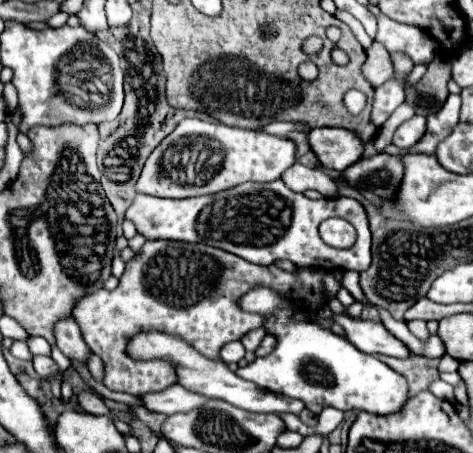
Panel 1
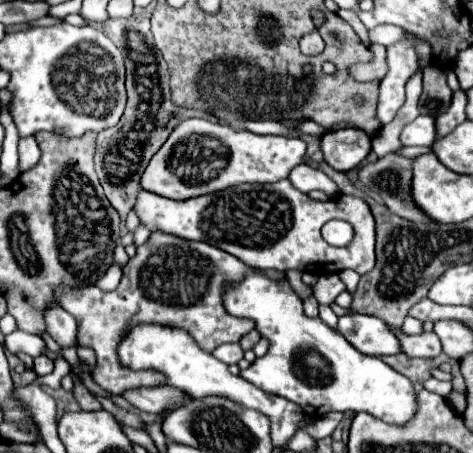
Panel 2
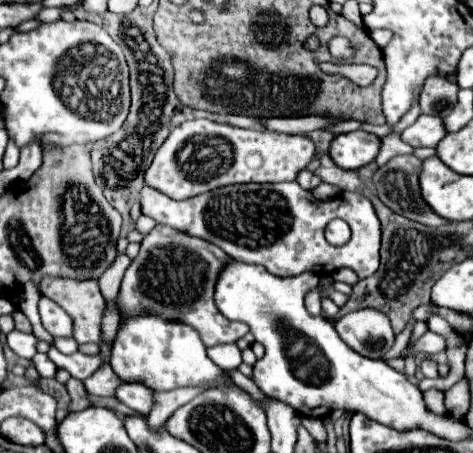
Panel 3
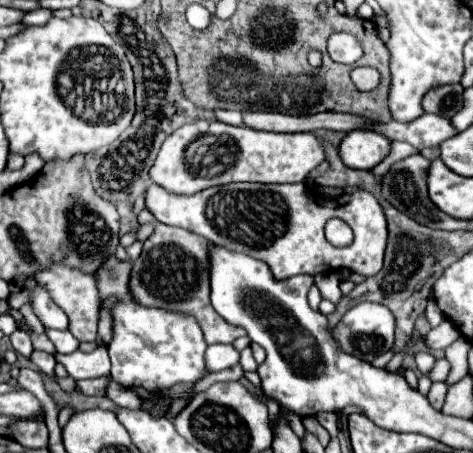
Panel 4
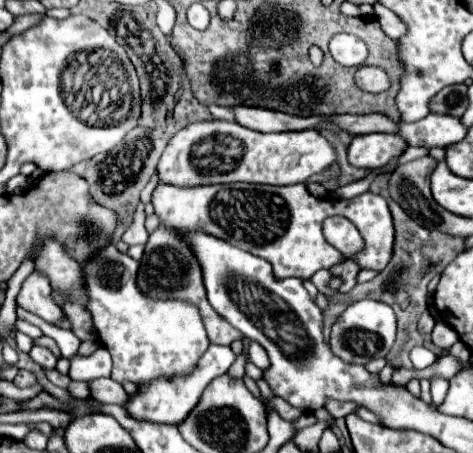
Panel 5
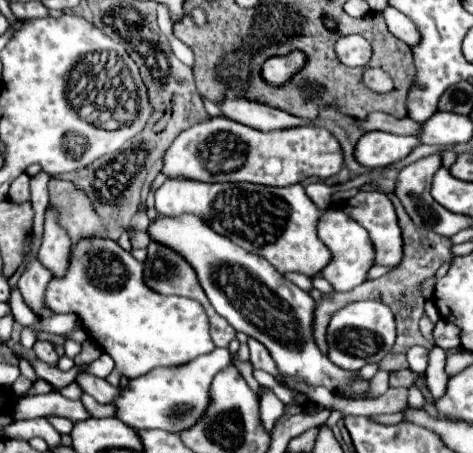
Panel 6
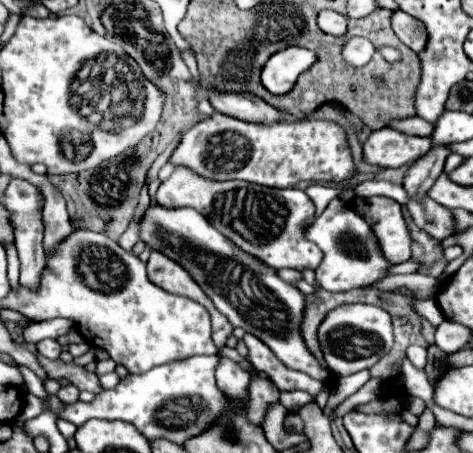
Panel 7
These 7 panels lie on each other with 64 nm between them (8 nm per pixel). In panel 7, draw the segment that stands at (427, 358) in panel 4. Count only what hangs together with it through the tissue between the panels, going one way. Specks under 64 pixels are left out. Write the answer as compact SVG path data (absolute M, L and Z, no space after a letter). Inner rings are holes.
M410 346L406 354L408 354L410 362L412 362L416 368L424 368L424 366L426 366L426 348L422 348L422 346Z

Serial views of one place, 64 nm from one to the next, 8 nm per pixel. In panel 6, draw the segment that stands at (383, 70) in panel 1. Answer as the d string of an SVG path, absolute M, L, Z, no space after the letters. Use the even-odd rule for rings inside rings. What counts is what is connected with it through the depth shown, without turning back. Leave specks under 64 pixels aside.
M368 68L364 72L364 84L374 92L388 92L390 90L390 76L380 68Z

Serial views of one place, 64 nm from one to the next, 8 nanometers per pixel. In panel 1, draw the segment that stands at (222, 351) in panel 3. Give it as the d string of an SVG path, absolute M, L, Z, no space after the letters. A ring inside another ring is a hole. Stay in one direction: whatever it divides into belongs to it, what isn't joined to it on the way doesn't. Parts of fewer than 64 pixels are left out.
M228 342L224 345L224 348L220 350L220 358L224 360L226 364L238 363L244 358L244 346L240 342Z

